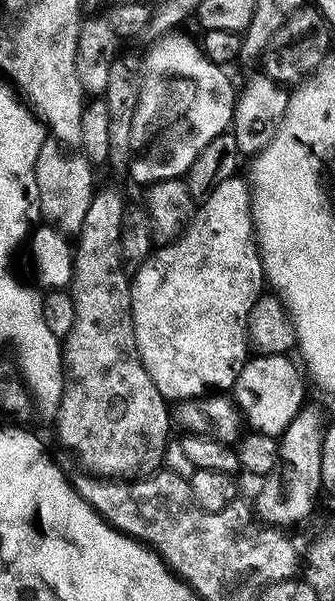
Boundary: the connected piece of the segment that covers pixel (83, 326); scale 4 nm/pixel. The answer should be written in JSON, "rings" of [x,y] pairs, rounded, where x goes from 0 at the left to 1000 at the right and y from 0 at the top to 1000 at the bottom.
{"rings":[[[293,314],[287,326],[272,339],[272,353],[260,353],[260,366],[251,368],[251,379],[233,394],[236,406],[221,424],[218,441],[218,474],[212,488],[224,499],[224,539],[212,554],[188,564],[188,587],[194,591],[194,657],[182,667],[176,681],[167,684],[170,694],[170,722],[182,727],[182,735],[221,755],[230,762],[245,762],[266,774],[263,787],[278,792],[334,792],[349,799],[406,799],[436,794],[448,789],[472,787],[484,780],[493,767],[493,755],[510,740],[510,730],[493,722],[454,722],[451,717],[433,715],[433,709],[421,704],[421,696],[457,696],[469,689],[469,674],[487,669],[475,646],[463,646],[463,632],[451,632],[451,626],[439,619],[439,612],[427,606],[427,599],[415,592],[415,579],[403,566],[403,539],[397,537],[397,471],[391,456],[373,449],[376,438],[367,426],[367,388],[376,378],[379,341],[373,343],[373,329],[349,316]]]}

